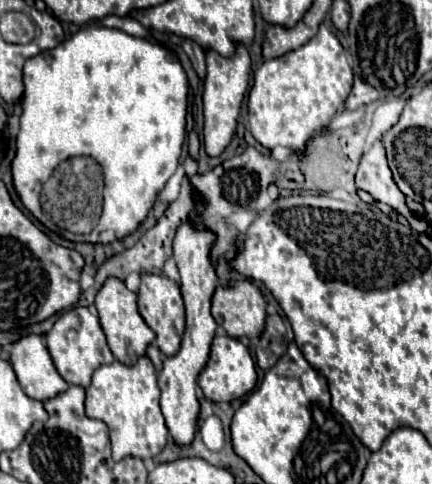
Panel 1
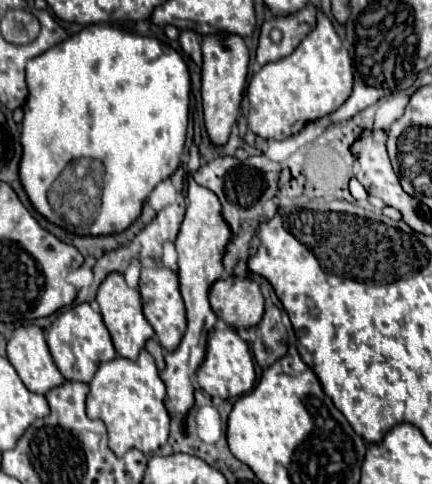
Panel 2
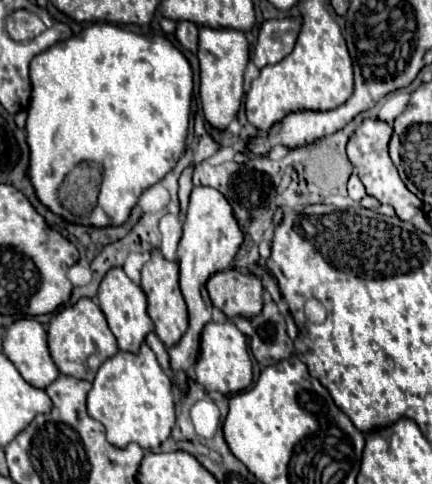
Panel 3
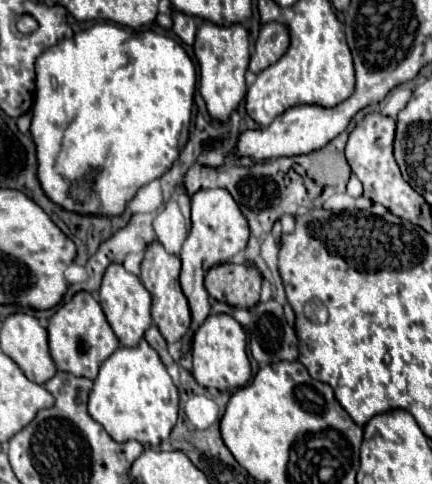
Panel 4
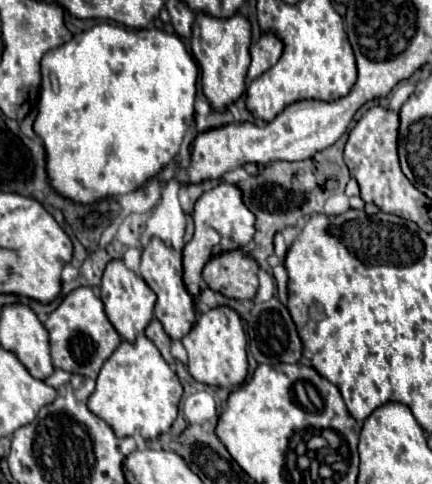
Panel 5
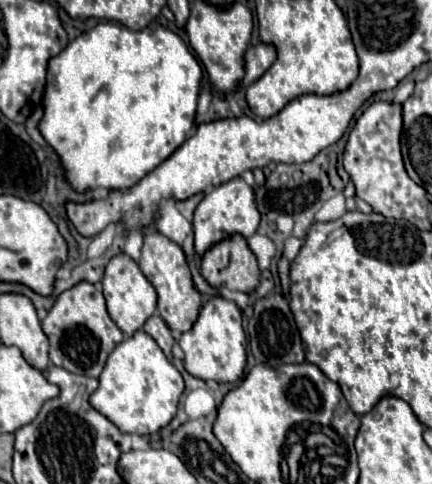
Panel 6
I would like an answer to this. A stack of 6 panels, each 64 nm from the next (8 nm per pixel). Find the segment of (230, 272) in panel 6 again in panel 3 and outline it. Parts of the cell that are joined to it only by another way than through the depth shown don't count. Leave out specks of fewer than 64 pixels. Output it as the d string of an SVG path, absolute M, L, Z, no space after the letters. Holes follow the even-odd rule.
M238 268L216 272L208 278L206 290L216 308L226 316L254 316L262 308L262 282L254 274L242 274Z

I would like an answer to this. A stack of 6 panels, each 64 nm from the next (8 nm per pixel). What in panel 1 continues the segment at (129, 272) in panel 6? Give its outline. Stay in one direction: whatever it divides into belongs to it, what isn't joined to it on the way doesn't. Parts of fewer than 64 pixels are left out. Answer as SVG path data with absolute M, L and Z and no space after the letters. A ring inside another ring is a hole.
M108 278L100 288L100 292L96 294L96 308L104 334L108 338L108 346L116 356L116 360L124 364L136 364L136 360L146 352L146 346L156 338L156 334L148 328L148 324L144 324L144 318L138 312L136 294L130 292L122 280Z

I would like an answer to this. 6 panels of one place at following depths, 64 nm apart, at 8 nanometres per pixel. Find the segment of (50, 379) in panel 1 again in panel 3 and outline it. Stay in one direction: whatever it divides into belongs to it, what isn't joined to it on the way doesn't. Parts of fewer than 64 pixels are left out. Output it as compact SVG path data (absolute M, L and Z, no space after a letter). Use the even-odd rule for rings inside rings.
M30 318L14 320L6 326L2 348L28 384L46 388L56 380L58 368L50 358L46 330L40 322Z

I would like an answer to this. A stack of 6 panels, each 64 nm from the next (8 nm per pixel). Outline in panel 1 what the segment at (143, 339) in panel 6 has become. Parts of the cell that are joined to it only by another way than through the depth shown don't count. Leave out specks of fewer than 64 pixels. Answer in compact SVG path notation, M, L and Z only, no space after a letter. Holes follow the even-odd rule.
M140 356L140 360L132 366L114 360L112 364L104 364L94 372L92 384L86 388L86 416L106 422L114 460L122 460L130 454L148 460L166 446L168 428L158 400L160 388L156 370L148 356Z

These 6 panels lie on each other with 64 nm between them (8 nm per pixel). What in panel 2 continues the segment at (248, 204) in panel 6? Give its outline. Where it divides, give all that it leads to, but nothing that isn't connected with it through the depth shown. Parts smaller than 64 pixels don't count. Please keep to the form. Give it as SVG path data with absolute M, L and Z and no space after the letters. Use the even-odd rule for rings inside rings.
M193 176L189 177L188 186L188 208L186 216L180 228L180 234L176 238L176 252L178 252L178 278L180 278L180 288L182 288L182 298L186 304L186 316L188 316L188 330L178 344L176 350L166 352L166 370L162 372L162 380L166 384L166 408L170 416L174 418L176 414L186 416L188 410L194 406L194 386L192 386L192 374L204 360L204 344L208 332L216 324L216 314L210 308L208 302L208 288L212 286L214 280L218 280L224 274L224 256L228 252L228 244L232 242L234 234L230 224L226 222L222 214L222 204L218 196L202 188L194 182Z

